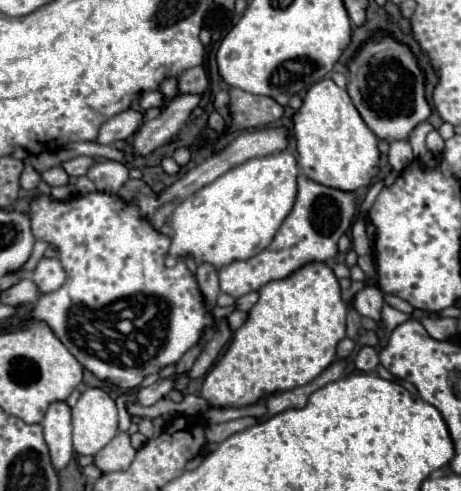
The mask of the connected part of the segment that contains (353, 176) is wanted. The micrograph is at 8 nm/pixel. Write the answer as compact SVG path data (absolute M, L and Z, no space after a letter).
M321 79L307 89L303 105L293 113L291 121L301 173L305 177L327 187L357 191L369 185L371 177L377 175L379 163L377 137L363 123L347 91L337 87L331 79Z

